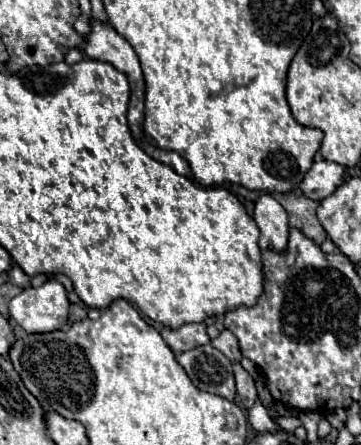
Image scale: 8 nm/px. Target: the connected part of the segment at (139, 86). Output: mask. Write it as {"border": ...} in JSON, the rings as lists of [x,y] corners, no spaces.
{"border":[[[93,21],[93,31],[91,31],[91,35],[87,37],[85,53],[87,53],[87,57],[91,57],[91,59],[101,59],[101,61],[113,63],[113,67],[117,67],[117,71],[121,71],[121,73],[127,75],[127,79],[129,79],[129,83],[131,83],[131,99],[129,99],[129,111],[127,111],[129,129],[131,129],[135,141],[141,141],[141,139],[143,139],[141,119],[143,119],[143,109],[145,109],[145,81],[143,81],[143,73],[141,73],[141,67],[139,67],[139,59],[137,59],[133,47],[131,47],[109,23]]]}

